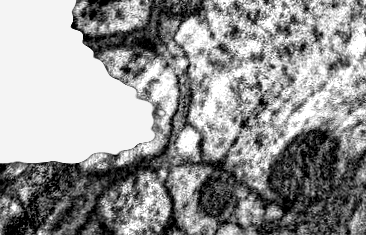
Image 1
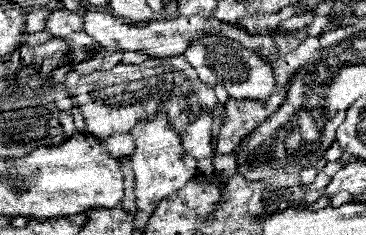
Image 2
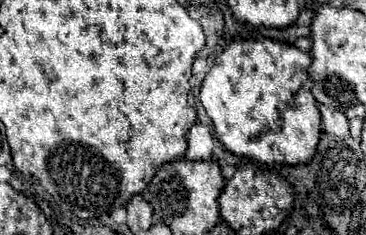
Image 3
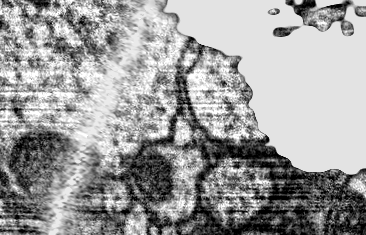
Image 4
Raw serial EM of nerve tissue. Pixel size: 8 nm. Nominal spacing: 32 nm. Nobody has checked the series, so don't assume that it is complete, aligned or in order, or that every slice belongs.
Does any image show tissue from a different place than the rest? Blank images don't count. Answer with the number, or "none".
2

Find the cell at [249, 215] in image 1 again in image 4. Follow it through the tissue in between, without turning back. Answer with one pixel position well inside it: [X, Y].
[117, 197]

